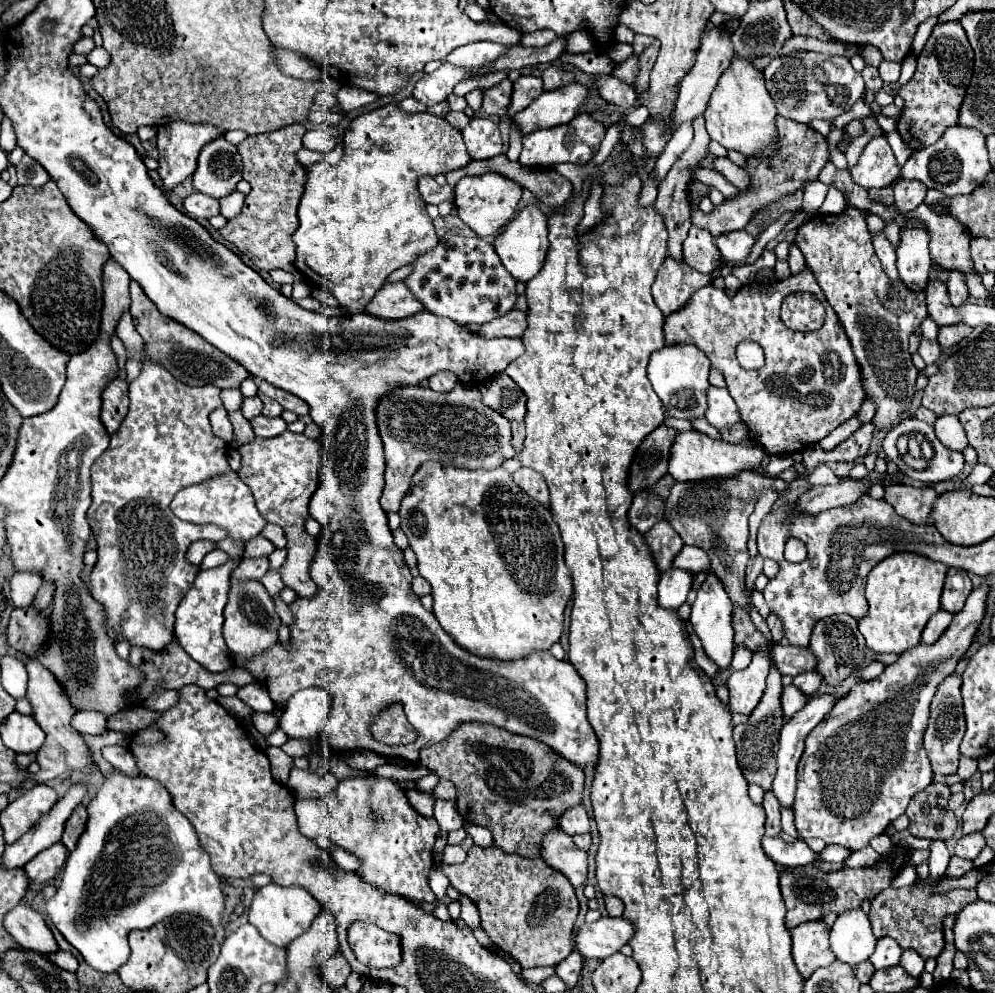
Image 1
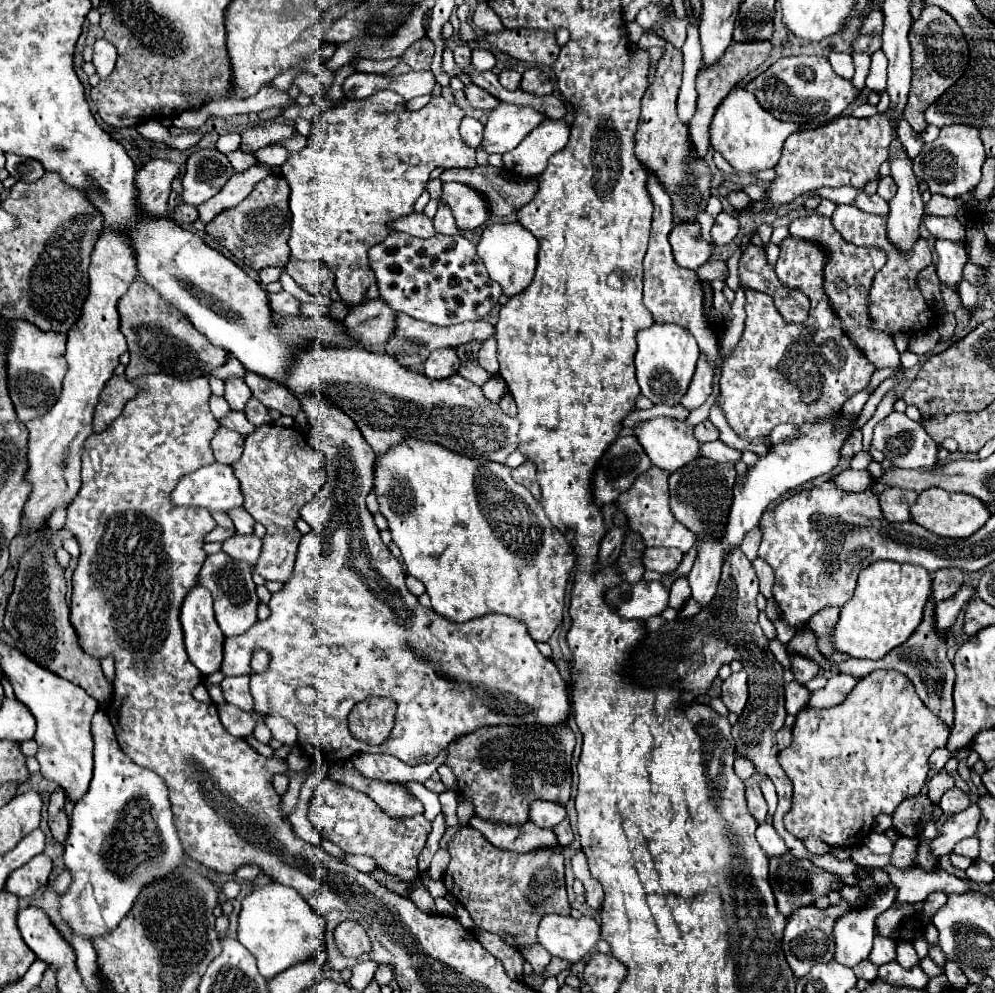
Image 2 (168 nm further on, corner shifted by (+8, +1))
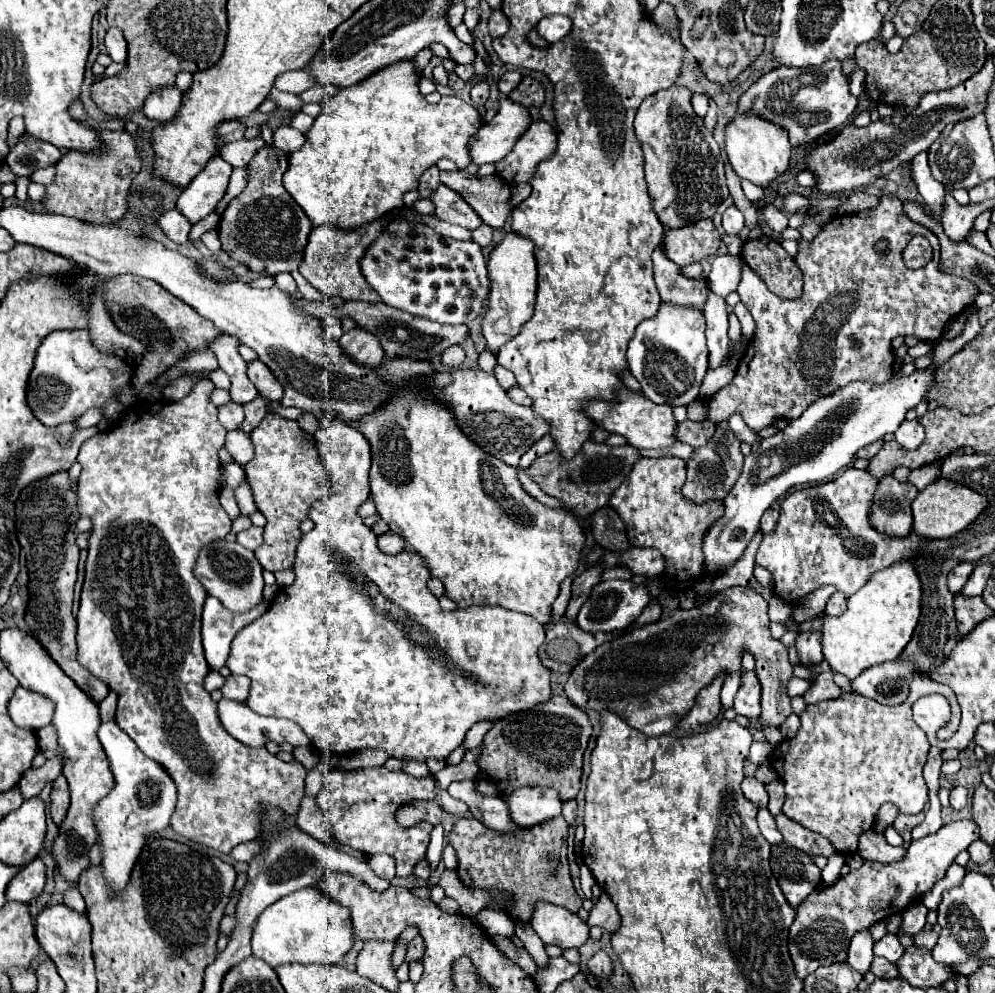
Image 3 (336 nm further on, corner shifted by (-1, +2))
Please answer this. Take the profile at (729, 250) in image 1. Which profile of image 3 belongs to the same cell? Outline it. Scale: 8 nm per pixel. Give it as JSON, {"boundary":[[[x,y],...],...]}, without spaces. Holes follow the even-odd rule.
{"boundary":[[[730,206],[724,214],[722,214],[722,226],[726,230],[726,234],[738,234],[744,226],[744,216],[736,206]]]}

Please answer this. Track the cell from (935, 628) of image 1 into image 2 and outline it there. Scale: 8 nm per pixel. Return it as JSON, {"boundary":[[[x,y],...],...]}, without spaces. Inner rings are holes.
{"boundary":[[[963,585],[959,589],[959,593],[953,595],[951,599],[945,599],[941,603],[935,603],[935,629],[939,629],[939,631],[949,629],[955,623],[959,611],[963,607],[963,603],[967,599],[971,599],[971,597],[973,597],[973,591],[967,585]]]}

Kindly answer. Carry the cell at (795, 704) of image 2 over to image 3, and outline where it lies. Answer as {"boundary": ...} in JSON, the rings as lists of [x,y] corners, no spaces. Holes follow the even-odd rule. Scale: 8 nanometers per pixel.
{"boundary":[[[828,670],[828,672],[822,672],[822,674],[816,676],[816,680],[812,682],[812,686],[808,688],[808,692],[802,698],[806,700],[806,704],[816,704],[816,702],[822,702],[822,700],[840,698],[840,694],[842,694],[842,688],[836,686],[834,672]]]}

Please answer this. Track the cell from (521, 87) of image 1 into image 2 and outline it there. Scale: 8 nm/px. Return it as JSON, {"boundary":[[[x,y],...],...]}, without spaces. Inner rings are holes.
{"boundary":[[[501,71],[501,73],[499,73],[499,81],[501,81],[501,85],[503,85],[505,89],[515,91],[515,89],[519,89],[521,75],[519,75],[517,71]]]}

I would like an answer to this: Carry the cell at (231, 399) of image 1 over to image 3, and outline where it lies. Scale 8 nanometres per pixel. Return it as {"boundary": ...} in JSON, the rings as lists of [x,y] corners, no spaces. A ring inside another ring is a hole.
{"boundary":[[[218,368],[218,370],[214,370],[214,372],[210,372],[210,374],[208,374],[208,378],[214,382],[214,386],[216,386],[216,388],[224,388],[224,390],[228,390],[228,388],[230,388],[230,378],[228,378],[228,374],[224,374],[220,368]]]}

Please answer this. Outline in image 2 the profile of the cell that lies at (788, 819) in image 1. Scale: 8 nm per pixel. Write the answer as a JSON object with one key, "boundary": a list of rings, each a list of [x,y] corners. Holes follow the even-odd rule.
{"boundary":[[[769,779],[761,781],[761,791],[763,791],[765,801],[769,805],[769,815],[775,815],[775,809],[777,809],[777,791],[775,791],[773,783]]]}

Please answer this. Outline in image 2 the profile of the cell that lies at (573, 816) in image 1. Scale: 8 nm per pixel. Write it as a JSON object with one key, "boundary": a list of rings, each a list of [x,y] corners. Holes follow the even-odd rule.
{"boundary":[[[535,801],[531,807],[531,821],[539,827],[553,829],[557,823],[561,823],[567,817],[567,809],[559,807],[559,803],[547,803],[547,801]]]}

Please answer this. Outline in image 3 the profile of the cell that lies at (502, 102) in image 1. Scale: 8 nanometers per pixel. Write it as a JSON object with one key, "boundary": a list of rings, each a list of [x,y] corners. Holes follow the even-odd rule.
{"boundary":[[[482,80],[482,82],[476,82],[470,90],[470,98],[472,98],[472,104],[476,106],[484,106],[486,100],[488,100],[488,82]]]}

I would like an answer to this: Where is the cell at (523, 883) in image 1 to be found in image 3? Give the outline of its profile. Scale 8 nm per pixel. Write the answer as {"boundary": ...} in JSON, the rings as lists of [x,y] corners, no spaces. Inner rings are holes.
{"boundary":[[[466,816],[454,824],[448,836],[458,854],[458,876],[462,884],[470,888],[498,888],[512,892],[516,906],[512,906],[510,914],[520,920],[530,920],[536,900],[564,906],[570,912],[580,910],[582,900],[572,886],[568,870],[566,838],[568,822],[564,822],[564,816],[542,822],[540,826],[524,828],[524,834],[496,834],[496,830],[488,830],[476,818]]]}

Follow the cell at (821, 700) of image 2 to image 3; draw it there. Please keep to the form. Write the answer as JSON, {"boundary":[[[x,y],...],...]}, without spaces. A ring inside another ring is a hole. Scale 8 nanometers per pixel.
{"boundary":[[[896,658],[892,662],[882,662],[880,666],[864,670],[864,674],[860,674],[860,678],[852,680],[852,686],[854,686],[854,692],[858,692],[858,694],[864,694],[886,706],[896,706],[896,704],[904,702],[910,680],[918,672],[920,670],[916,670],[916,666],[912,666],[912,662],[900,662],[900,658]],[[888,684],[898,684],[896,692],[890,694],[894,698],[888,698]]]}

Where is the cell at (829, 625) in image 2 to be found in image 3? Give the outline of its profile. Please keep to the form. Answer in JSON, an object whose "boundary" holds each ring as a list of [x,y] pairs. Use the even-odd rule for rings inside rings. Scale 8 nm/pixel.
{"boundary":[[[834,592],[826,604],[826,610],[824,610],[826,616],[840,616],[844,610],[846,610],[846,596],[840,592]]]}

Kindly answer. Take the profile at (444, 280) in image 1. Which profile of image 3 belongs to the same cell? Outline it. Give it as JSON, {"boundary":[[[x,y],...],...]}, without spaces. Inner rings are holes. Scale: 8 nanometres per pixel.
{"boundary":[[[396,216],[366,248],[364,256],[360,258],[360,270],[364,270],[366,282],[380,294],[384,304],[444,324],[468,324],[476,320],[484,312],[484,302],[490,294],[486,260],[476,242],[444,238],[426,224],[410,222],[404,216]]]}

